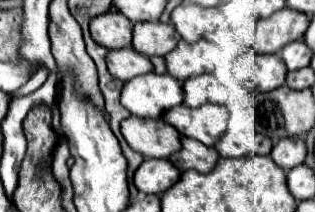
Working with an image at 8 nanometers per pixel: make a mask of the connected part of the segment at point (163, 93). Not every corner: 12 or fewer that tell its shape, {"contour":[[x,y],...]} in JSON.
{"contour":[[169,73],[125,83],[121,103],[137,117],[161,119],[183,103]]}

